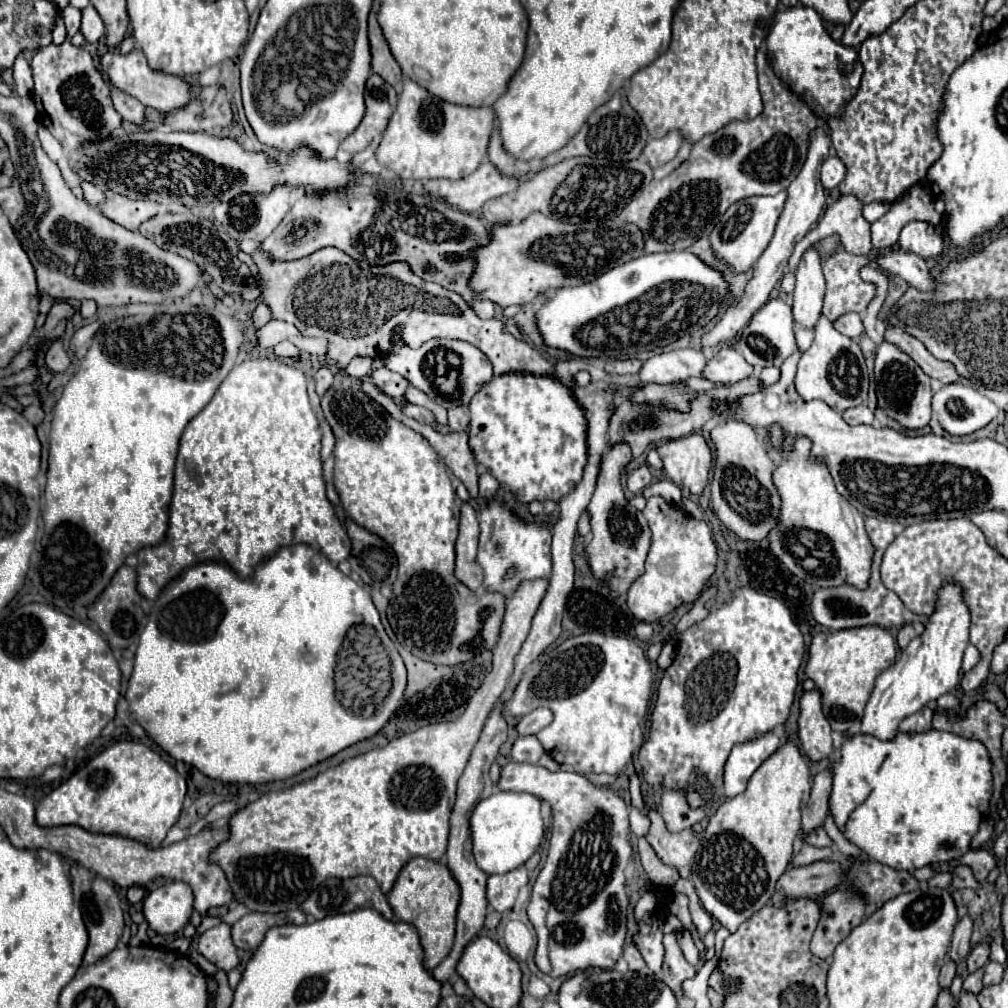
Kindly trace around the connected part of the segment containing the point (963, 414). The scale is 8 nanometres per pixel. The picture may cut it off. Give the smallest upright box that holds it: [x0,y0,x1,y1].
[933,385,997,435]

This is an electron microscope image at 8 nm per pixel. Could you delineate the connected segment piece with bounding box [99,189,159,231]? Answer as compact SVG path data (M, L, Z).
M105 189L105 201L99 205L99 211L111 221L123 225L129 231L137 231L141 223L149 221L157 215L159 203L151 203L147 199L127 199L111 189Z

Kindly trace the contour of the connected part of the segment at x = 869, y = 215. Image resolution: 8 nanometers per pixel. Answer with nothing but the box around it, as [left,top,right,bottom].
[863,203,889,223]

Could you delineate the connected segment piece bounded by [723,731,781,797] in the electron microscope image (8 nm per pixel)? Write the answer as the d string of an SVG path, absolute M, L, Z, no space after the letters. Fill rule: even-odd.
M775 731L763 733L751 741L737 743L725 763L725 795L735 797L747 789L751 773L781 745L781 737Z

